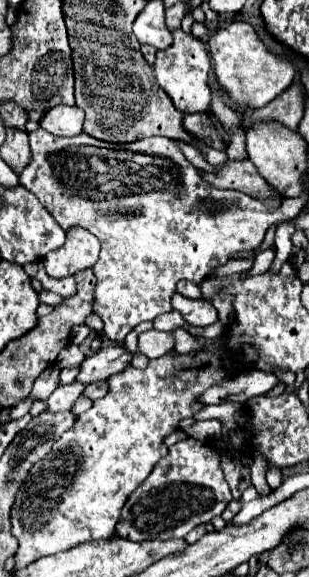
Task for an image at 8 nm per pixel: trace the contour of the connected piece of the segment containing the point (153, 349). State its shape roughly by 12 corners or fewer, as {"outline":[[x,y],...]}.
{"outline":[[151,329],[139,335],[139,351],[149,359],[167,355],[173,333]]}

